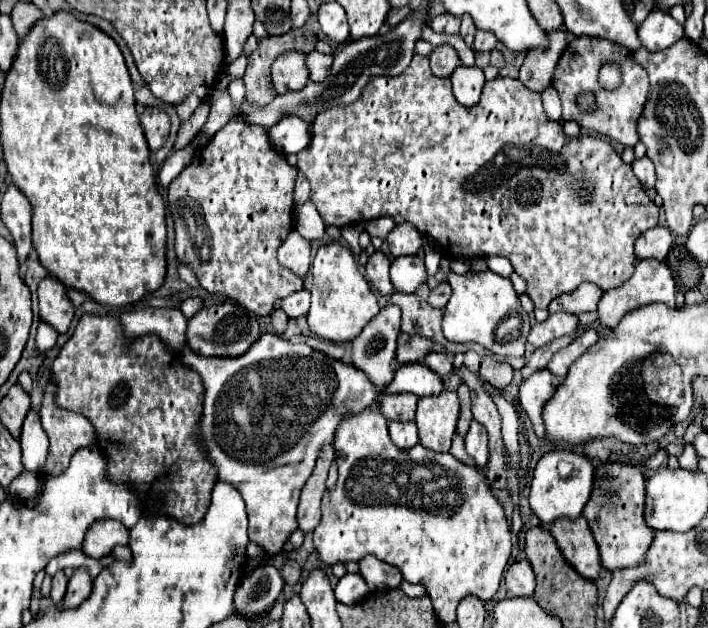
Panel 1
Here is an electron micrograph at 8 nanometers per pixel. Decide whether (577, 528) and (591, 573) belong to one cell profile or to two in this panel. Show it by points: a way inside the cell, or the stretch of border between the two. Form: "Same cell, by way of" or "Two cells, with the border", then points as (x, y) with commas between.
Same cell, by way of (594, 568)

